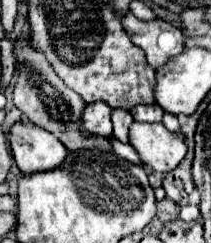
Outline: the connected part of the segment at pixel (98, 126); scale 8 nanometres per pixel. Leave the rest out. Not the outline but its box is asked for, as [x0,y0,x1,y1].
[85,101,111,135]

